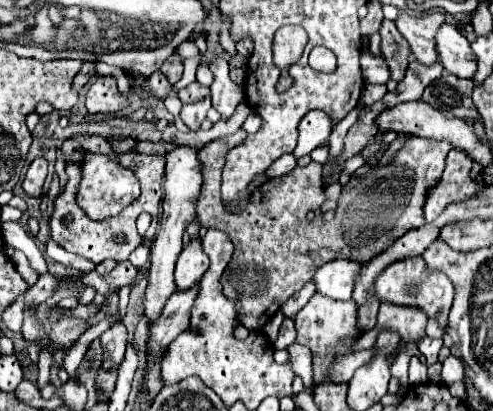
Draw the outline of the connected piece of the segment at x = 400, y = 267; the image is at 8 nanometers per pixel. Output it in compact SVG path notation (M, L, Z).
M408 257L408 259L392 263L390 267L386 267L386 271L380 273L380 277L376 279L376 297L380 301L420 307L426 311L426 315L438 315L440 321L444 323L448 319L448 311L452 307L454 285L444 273L428 271L426 261L422 257Z

